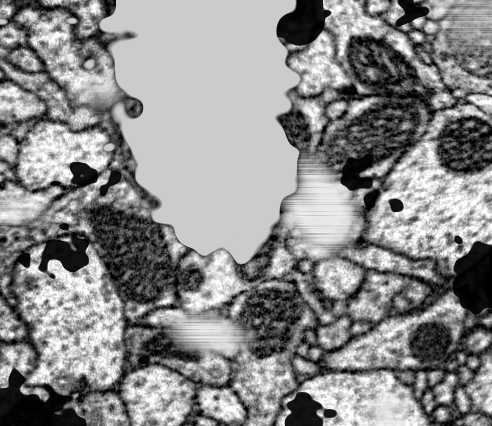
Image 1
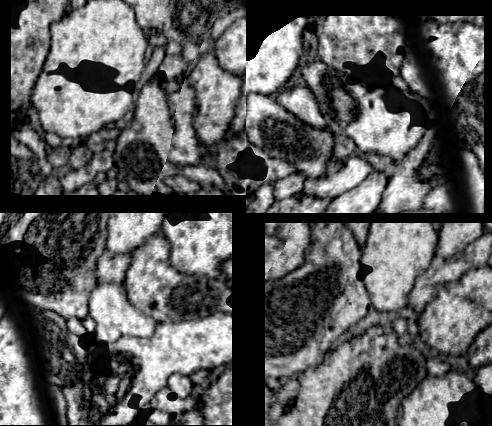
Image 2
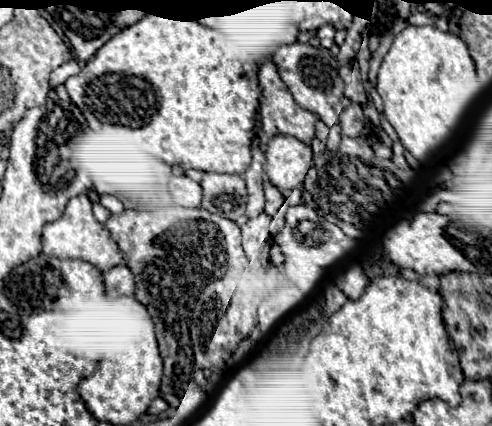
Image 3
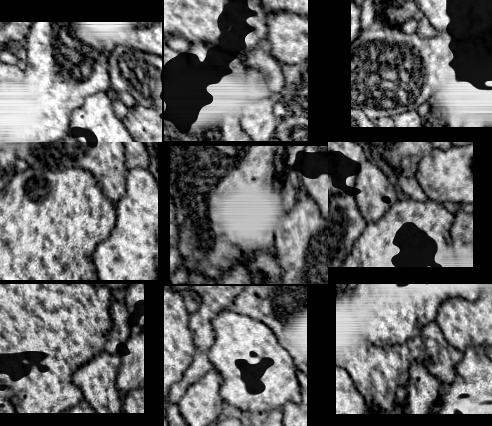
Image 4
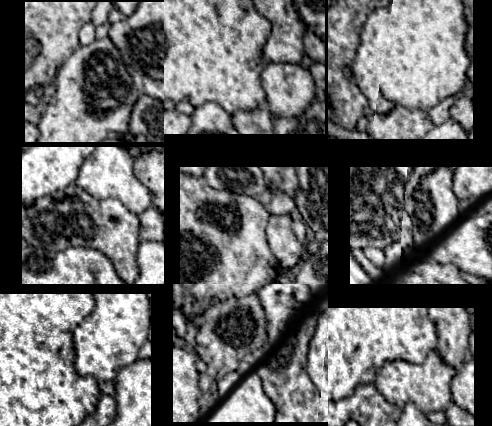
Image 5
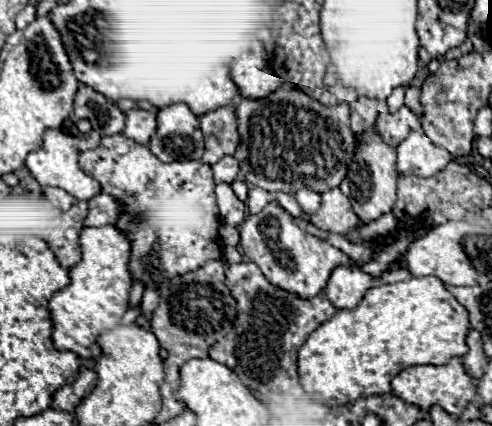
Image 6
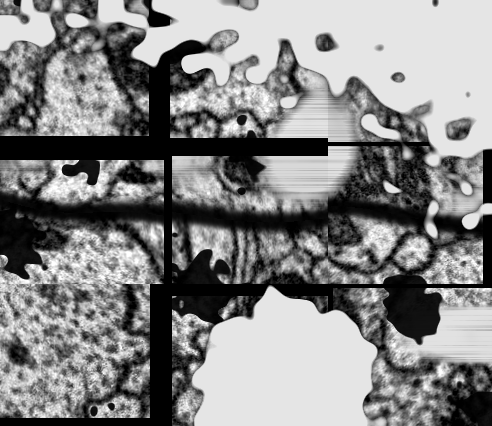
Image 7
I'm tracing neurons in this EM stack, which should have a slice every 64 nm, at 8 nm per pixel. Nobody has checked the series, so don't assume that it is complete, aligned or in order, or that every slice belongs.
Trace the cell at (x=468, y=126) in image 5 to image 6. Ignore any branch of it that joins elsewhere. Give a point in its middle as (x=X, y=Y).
(x=413, y=95)

